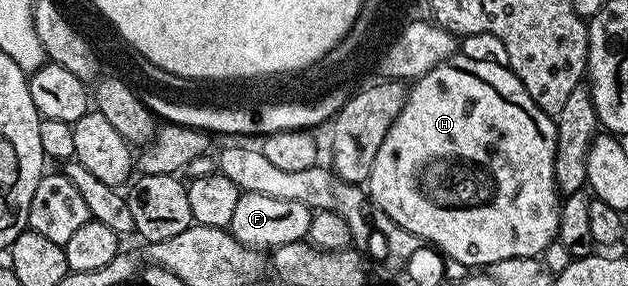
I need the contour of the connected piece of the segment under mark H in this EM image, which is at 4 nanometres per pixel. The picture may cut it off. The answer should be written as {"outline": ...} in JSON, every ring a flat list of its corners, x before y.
{"outline":[[457,55,452,60,439,63,434,69,427,71,422,77,412,82,405,94,403,111,391,123,391,131,383,139,379,151,375,155,375,163,369,172,367,193,376,208,388,215,399,227,414,233,422,242,438,245,442,254,457,259,468,267,482,265,488,267,499,263,499,259,515,259,516,257,541,257,545,248,557,236,559,215,561,214,562,194,557,192,555,179,555,147,557,146,557,122,550,114,544,113,531,95,519,83,519,79,511,72,508,64,497,61,476,61,473,57]]}

